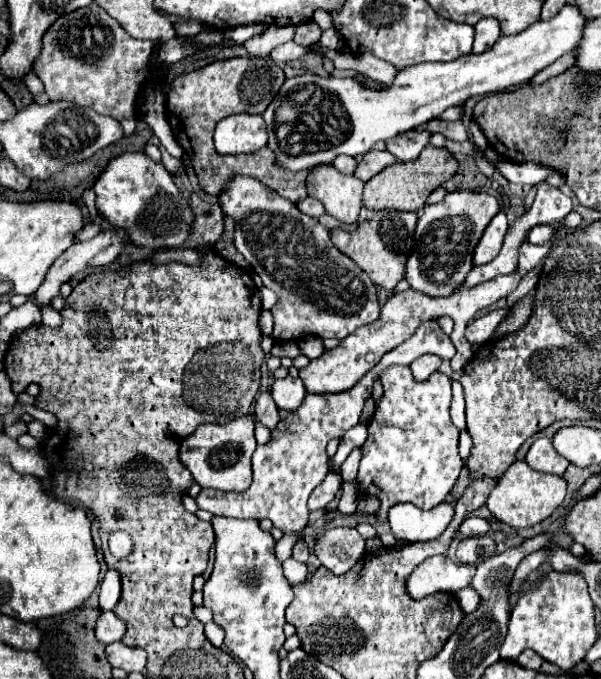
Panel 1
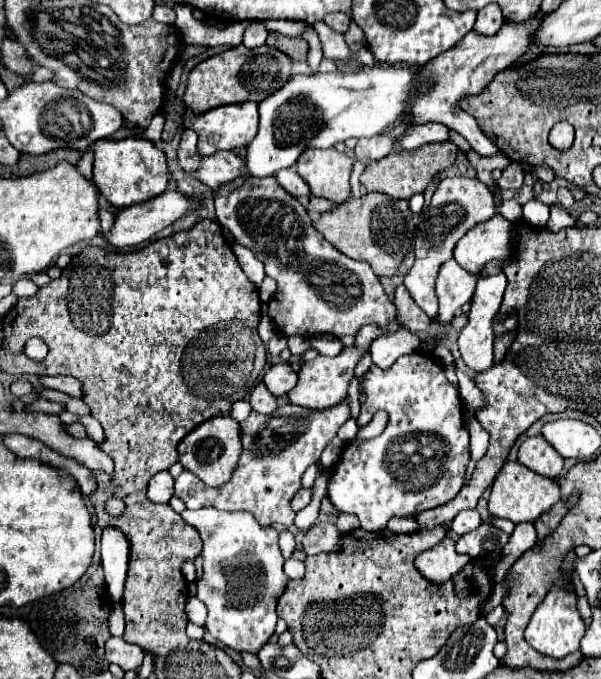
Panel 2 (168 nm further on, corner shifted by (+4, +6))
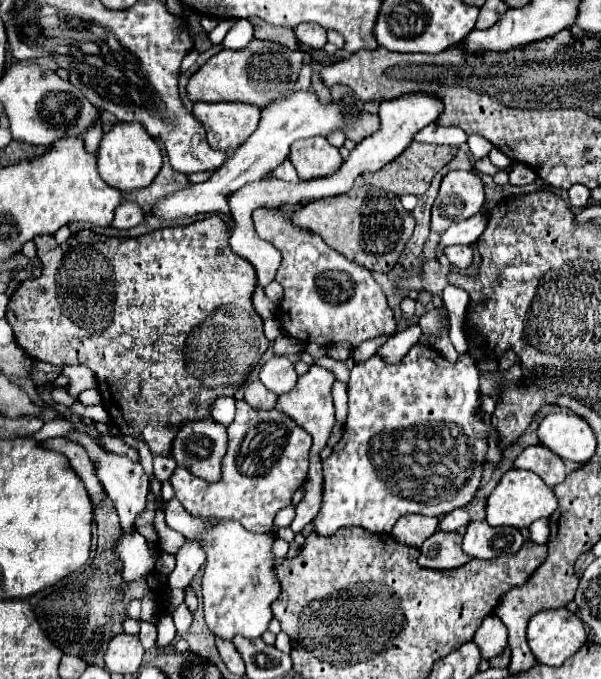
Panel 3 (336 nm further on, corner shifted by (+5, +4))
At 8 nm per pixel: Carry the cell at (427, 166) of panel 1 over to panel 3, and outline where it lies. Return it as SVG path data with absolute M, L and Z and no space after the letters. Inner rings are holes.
M413 142L401 156L397 156L391 164L383 166L377 172L367 172L363 174L365 182L375 186L375 188L387 188L395 194L415 194L415 196L423 196L433 180L433 176L453 160L453 156L457 154L457 148L451 146L433 146L433 144L421 144L421 142Z

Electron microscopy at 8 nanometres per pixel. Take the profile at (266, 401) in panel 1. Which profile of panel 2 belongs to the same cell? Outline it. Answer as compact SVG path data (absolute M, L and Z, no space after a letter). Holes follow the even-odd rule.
M258 382L254 386L254 390L248 396L248 402L252 404L252 410L256 410L258 414L266 414L266 416L278 408L276 398L272 398L272 394L266 390L266 386L262 382Z

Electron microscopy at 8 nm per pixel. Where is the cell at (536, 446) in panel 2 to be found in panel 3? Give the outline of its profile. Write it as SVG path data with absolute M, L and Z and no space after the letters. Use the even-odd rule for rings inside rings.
M541 444L525 448L525 450L517 456L515 468L535 472L535 474L537 474L547 486L551 486L551 488L557 486L557 484L561 484L561 482L565 480L565 476L567 476L563 460L561 460L555 452L547 450L547 448L541 446Z

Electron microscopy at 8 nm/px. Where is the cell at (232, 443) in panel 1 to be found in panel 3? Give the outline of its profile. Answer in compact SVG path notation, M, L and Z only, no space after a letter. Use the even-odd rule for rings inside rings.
M195 420L195 422L185 422L177 428L175 438L171 442L171 456L177 460L179 466L187 468L191 474L215 482L221 476L221 460L223 452L227 448L227 430L223 424L215 420Z

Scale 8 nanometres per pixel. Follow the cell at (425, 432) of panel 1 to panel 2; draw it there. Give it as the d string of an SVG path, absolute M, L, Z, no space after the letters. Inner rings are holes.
M412 352L400 356L386 370L372 364L364 374L362 390L366 392L366 402L362 404L358 424L366 424L378 410L386 410L388 426L372 440L352 440L344 446L344 452L328 482L328 498L340 512L356 514L360 518L360 528L372 532L384 530L392 516L418 514L452 500L464 484L464 470L470 462L470 450L458 392L446 380L442 366L438 366L430 354ZM412 440L418 448L432 450L432 460L422 460L422 464L416 466L414 456L392 450L396 444L406 448ZM426 464L428 470L432 468L432 480L406 478L406 474L424 472Z

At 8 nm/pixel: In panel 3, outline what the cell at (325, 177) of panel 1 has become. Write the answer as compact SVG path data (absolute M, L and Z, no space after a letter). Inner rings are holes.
M323 136L305 138L291 144L289 160L295 166L301 180L327 176L335 172L335 168L339 168L339 164L343 162L339 150L333 144L329 144L329 140Z

